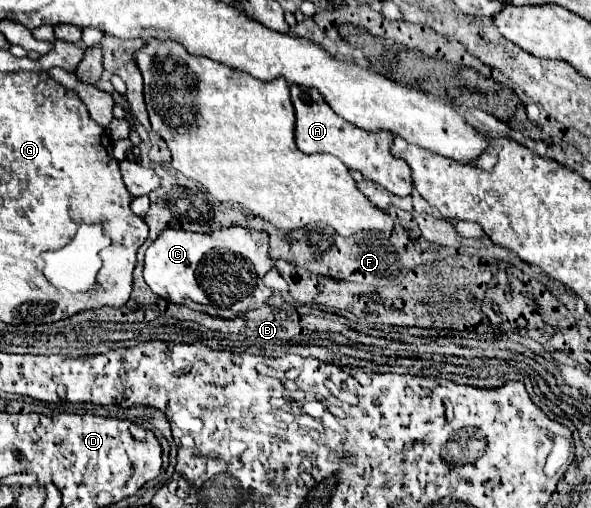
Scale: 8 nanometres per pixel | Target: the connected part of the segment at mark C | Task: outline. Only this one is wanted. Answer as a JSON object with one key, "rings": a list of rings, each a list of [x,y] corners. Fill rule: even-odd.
{"rings":[[[230,225],[212,233],[168,229],[146,249],[144,281],[156,295],[172,303],[188,305],[212,317],[236,319],[238,315],[260,307],[272,295],[262,281],[262,277],[274,269],[274,259],[268,251],[268,233],[242,225]]]}

